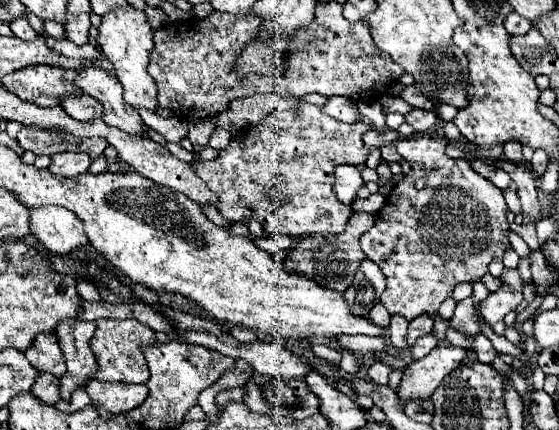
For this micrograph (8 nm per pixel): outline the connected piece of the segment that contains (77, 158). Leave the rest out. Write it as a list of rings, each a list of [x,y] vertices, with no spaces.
[[[81,151],[57,153],[51,157],[49,171],[53,175],[61,175],[61,177],[75,177],[75,175],[87,173],[89,165],[91,165],[91,157],[87,153],[81,153]]]

